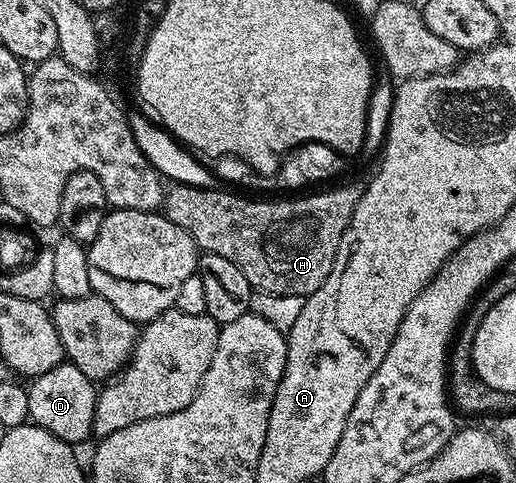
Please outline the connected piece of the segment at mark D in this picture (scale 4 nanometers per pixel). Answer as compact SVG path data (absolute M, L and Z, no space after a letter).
M69 362L57 364L52 370L48 370L48 374L33 377L26 393L30 420L38 427L48 430L48 434L56 434L56 438L71 446L78 446L81 440L91 439L98 392L95 381L80 374L77 366Z

